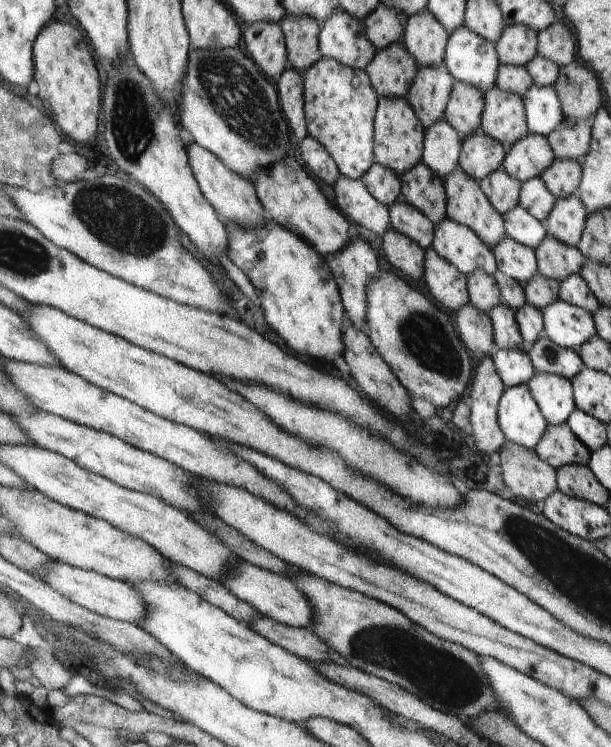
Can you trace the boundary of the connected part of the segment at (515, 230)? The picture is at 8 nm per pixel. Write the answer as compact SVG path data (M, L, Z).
M520 203L502 215L506 237L535 248L544 240L547 230L544 223L536 220Z

